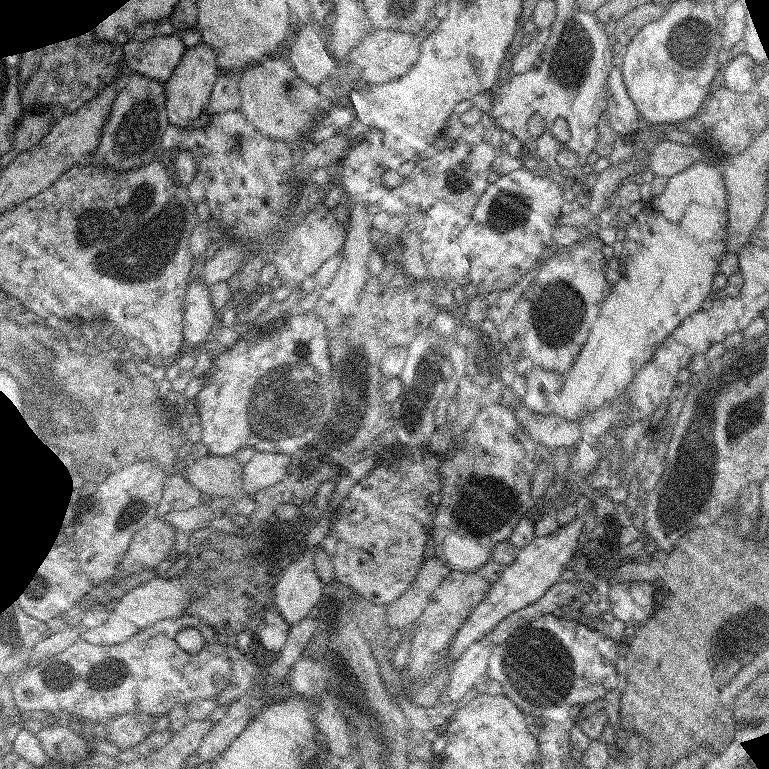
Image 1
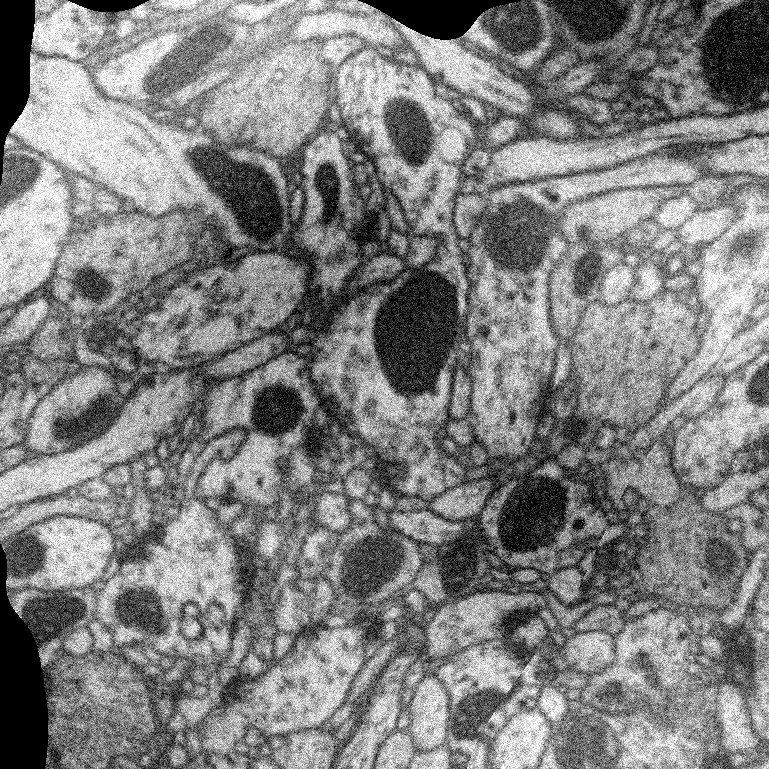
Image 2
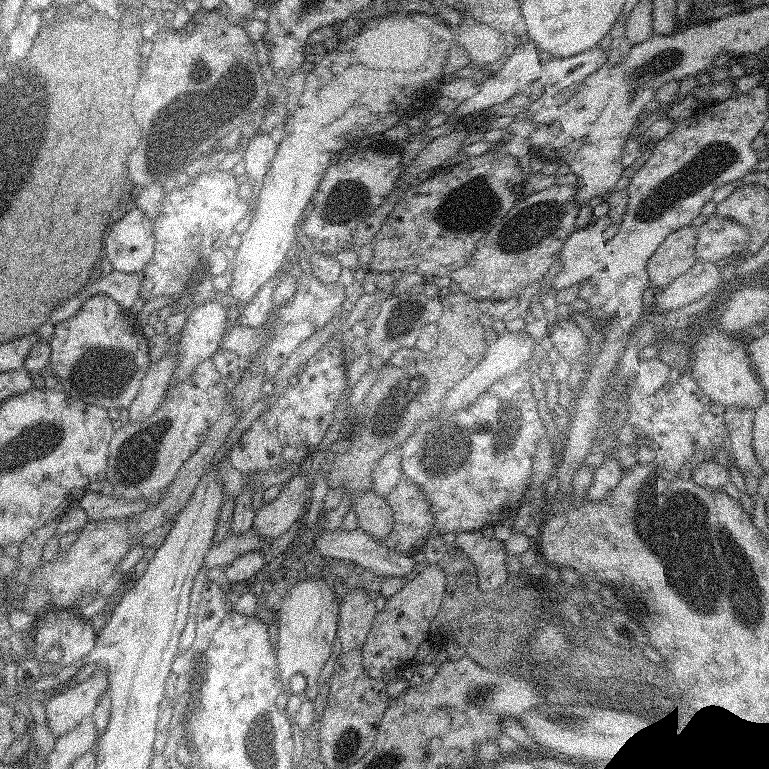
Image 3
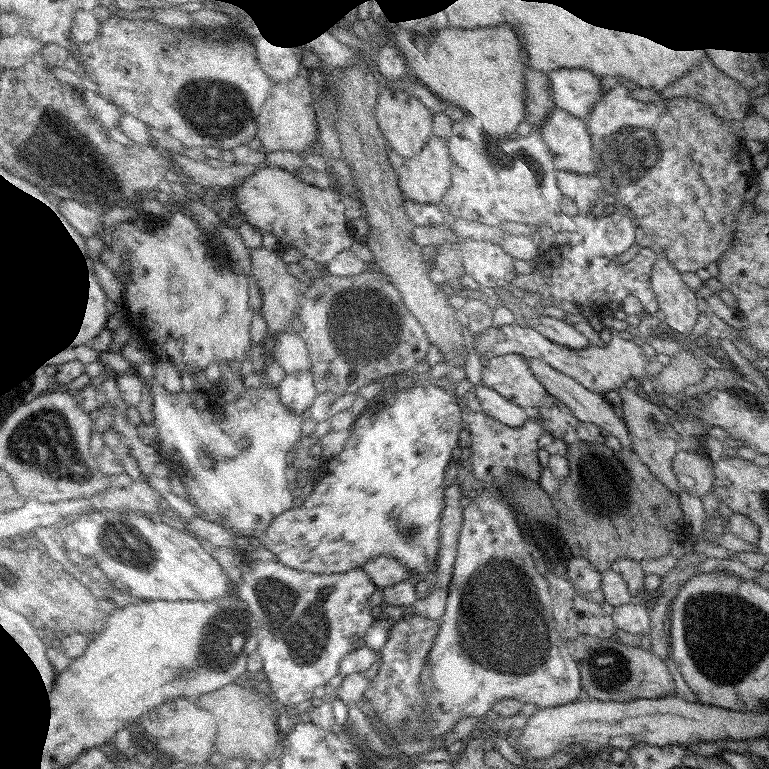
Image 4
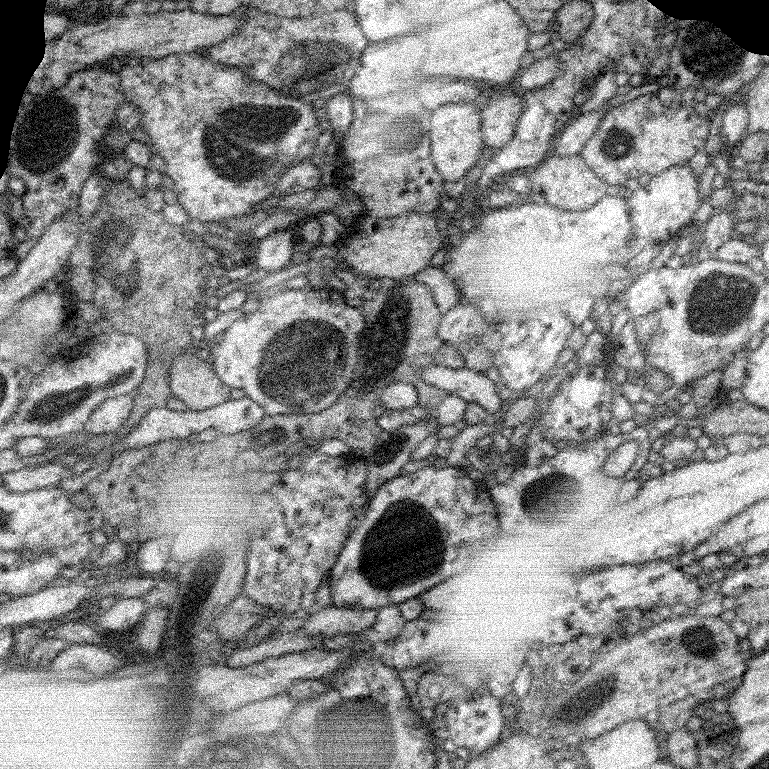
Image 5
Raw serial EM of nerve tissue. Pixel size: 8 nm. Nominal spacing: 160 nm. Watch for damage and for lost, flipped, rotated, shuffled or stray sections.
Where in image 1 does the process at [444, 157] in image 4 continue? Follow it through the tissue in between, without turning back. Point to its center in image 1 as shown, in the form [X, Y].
[272, 97]

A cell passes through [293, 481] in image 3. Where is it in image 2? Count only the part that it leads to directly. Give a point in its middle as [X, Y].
[616, 284]

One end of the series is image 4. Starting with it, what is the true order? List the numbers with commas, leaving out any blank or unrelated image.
4, 2, 5, 1, 3

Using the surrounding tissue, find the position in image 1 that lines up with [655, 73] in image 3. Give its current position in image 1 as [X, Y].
[573, 21]

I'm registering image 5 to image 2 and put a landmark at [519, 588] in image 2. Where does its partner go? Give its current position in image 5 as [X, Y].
[330, 278]

